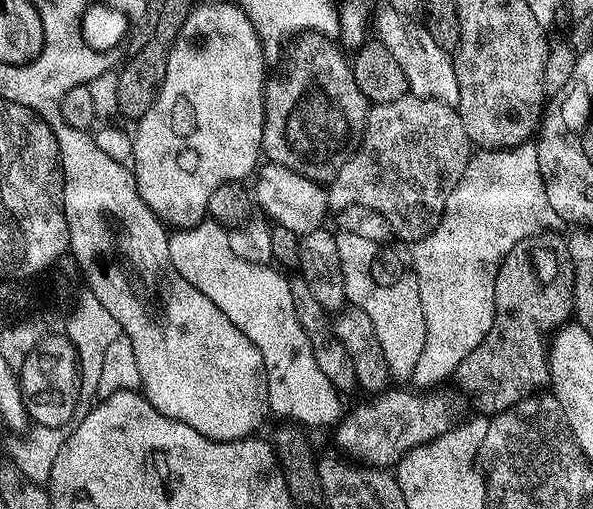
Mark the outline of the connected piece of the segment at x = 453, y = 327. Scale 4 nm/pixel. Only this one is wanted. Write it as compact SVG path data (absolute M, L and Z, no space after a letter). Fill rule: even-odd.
M532 142L521 143L518 147L504 151L481 149L470 158L467 169L463 169L463 177L459 177L459 185L455 185L455 189L451 189L451 197L447 197L445 211L441 215L440 221L435 225L435 229L431 229L431 233L427 233L427 237L423 237L411 247L411 251L413 251L411 271L417 274L414 275L415 282L419 285L419 301L423 301L423 321L427 325L427 337L423 341L423 353L419 353L419 361L415 365L415 373L411 380L414 388L437 387L444 379L452 380L456 376L463 357L470 355L475 350L475 345L479 345L479 341L483 341L483 337L487 337L487 329L491 329L491 321L495 317L495 277L497 270L501 268L502 261L507 257L507 253L511 253L511 249L515 249L515 245L519 245L519 241L537 235L541 231L560 228L562 223L559 213L555 213L555 209L551 209L551 201L547 201L547 189L543 185L543 177L539 173L537 149Z

